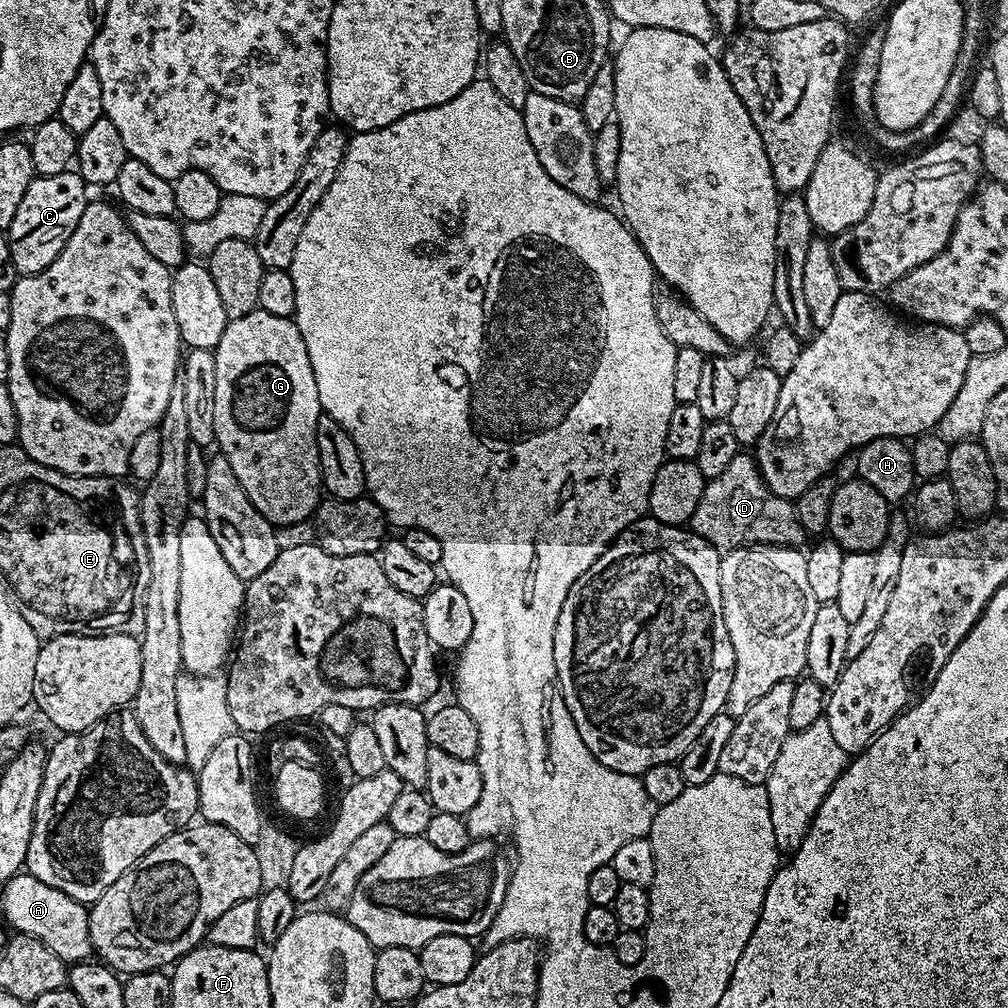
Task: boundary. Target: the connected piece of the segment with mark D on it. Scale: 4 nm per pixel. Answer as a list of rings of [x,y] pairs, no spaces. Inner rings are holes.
[[[741,454],[718,474],[718,478],[707,481],[704,486],[704,493],[698,502],[698,510],[694,510],[690,521],[690,528],[697,536],[711,544],[717,550],[731,550],[743,548],[749,544],[783,544],[785,546],[803,545],[806,540],[806,533],[800,519],[796,517],[796,506],[793,501],[785,496],[776,496],[760,475],[760,467],[756,465],[751,455]]]

